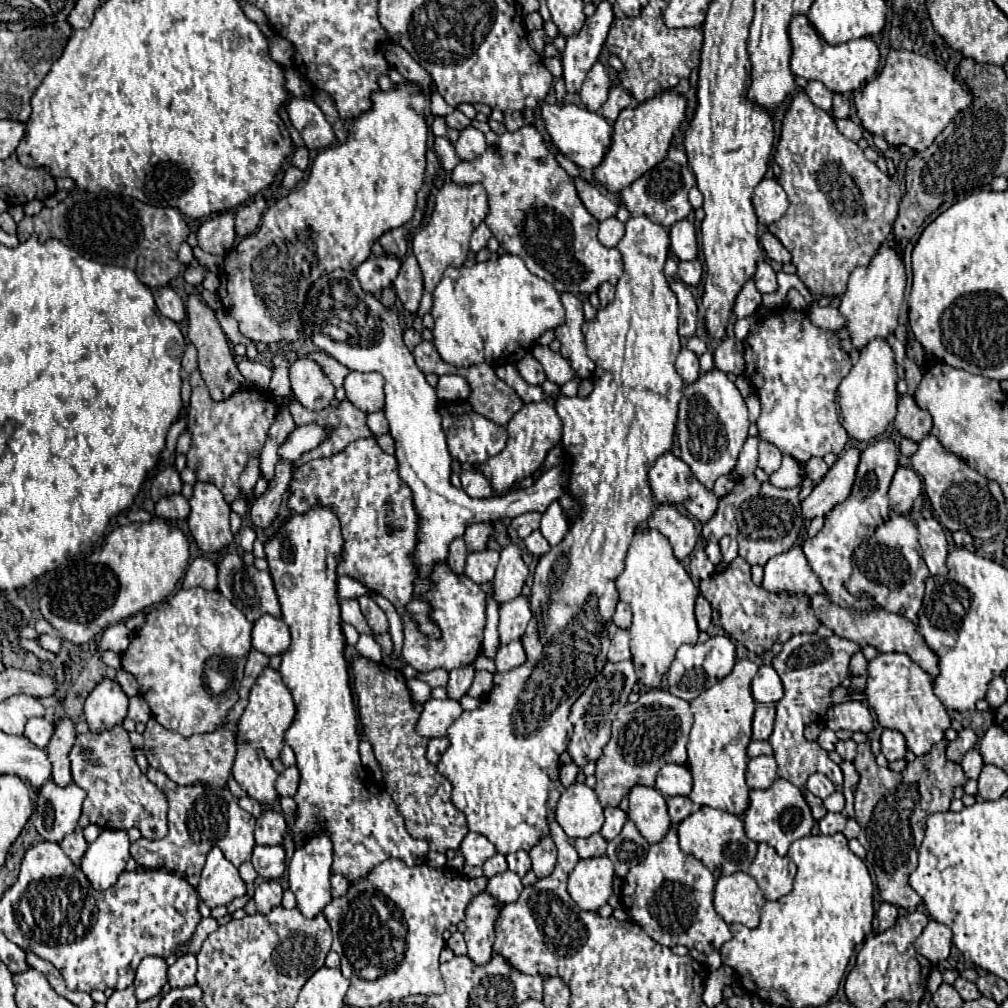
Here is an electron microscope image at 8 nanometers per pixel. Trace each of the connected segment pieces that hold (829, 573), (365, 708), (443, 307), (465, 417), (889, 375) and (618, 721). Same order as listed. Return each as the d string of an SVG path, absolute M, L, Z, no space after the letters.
M882 437L874 443L870 443L860 455L856 483L852 487L850 499L846 499L846 503L840 503L826 515L826 523L816 537L810 537L802 543L802 549L804 549L804 555L810 563L810 567L820 577L820 581L828 593L826 597L840 607L860 609L860 611L872 609L872 605L866 599L852 597L846 591L844 583L848 581L850 571L852 571L852 567L850 567L852 551L862 543L862 539L870 537L870 531L874 531L874 527L878 527L878 523L888 519L888 513L890 513L888 487L890 487L896 467L898 467L898 447L890 437Z
M358 657L352 669L354 691L358 695L358 717L364 729L364 737L372 743L374 755L384 775L384 787L394 799L400 815L406 819L406 829L412 837L428 841L432 851L458 851L464 835L468 833L466 817L450 803L450 781L440 775L436 765L426 759L428 739L418 735L416 731L420 713L414 709L406 677L400 671L394 671L392 667L372 663L364 657Z
M498 255L486 263L476 263L472 267L448 267L442 281L434 289L434 349L440 359L458 369L488 363L492 367L516 365L524 355L528 355L534 341L548 329L560 327L564 319L564 305L556 287L536 275L532 275L524 261L516 255Z
M464 401L464 403L444 403L444 405L438 405L438 413L442 415L442 429L444 429L444 435L446 435L446 443L448 443L448 451L452 455L454 461L458 463L466 463L474 469L478 469L482 463L486 463L492 455L500 453L504 447L506 447L506 441L508 441L508 431L486 419L484 415L478 413L478 417L472 413L472 407Z
M876 337L860 351L858 361L852 365L850 373L842 379L838 387L840 423L850 437L858 441L870 441L886 431L886 427L894 421L898 413L896 383L898 383L898 373L896 373L894 351L886 339Z
M648 689L636 703L626 703L618 709L612 723L612 737L596 761L596 795L602 807L620 805L624 793L634 785L654 787L656 773L666 763L686 765L686 743L692 727L690 703L678 699L664 689Z

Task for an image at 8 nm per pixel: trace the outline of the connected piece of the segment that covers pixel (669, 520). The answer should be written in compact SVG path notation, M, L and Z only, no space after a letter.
M660 505L654 515L648 519L648 527L658 529L662 535L668 537L672 543L674 555L678 559L688 557L694 551L694 545L698 541L698 533L692 525L692 521L676 511L674 505Z

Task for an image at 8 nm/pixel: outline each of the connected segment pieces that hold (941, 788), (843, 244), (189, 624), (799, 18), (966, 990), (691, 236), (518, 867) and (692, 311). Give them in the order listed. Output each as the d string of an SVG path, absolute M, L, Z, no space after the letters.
M868 741L858 743L858 757L854 759L854 765L860 773L860 783L856 789L854 809L856 821L864 835L860 837L860 843L866 849L866 861L876 873L882 901L902 909L914 909L922 901L920 895L908 885L908 877L916 869L918 849L924 839L922 823L926 823L930 813L946 811L950 807L954 787L966 783L962 767L944 759L944 747L946 741L936 743L926 755L909 762L904 773L894 773L888 767L882 769L876 765L876 757Z
M804 91L792 97L782 119L774 161L782 169L776 181L784 187L790 205L768 231L790 251L796 273L812 295L842 295L854 267L870 263L874 251L892 233L902 199L898 185L838 131L834 117L818 109Z
M202 587L180 589L146 615L144 627L132 635L130 647L122 653L122 669L136 677L140 695L150 705L154 719L168 731L184 737L212 733L228 723L228 713L238 701L238 683L244 677L244 665L252 649L252 627L246 615L220 591L206 591Z
M794 15L788 29L790 41L792 41L792 57L790 67L794 75L804 77L806 81L822 81L830 91L834 93L850 93L858 89L862 83L870 81L880 65L880 51L876 43L870 37L852 39L848 43L840 45L824 45L822 37L814 31L806 15Z
M958 977L958 979L956 979L954 989L960 993L960 997L962 997L964 1001L972 1001L972 999L978 999L978 997L980 997L980 991L978 991L976 983L972 983L972 981L964 979L964 977Z
M682 219L670 227L670 239L672 239L672 253L680 261L690 261L696 259L698 255L698 243L696 229L692 222Z
M516 851L512 855L506 855L508 869L514 871L518 877L524 877L530 871L530 855L526 851Z
M670 281L670 289L678 297L678 305L680 305L680 327L678 327L678 335L688 339L688 337L692 337L696 333L696 323L698 323L696 301L694 301L692 293L688 291L688 287L682 281Z

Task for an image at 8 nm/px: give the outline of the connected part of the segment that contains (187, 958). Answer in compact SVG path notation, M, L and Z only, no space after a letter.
M182 955L168 969L170 987L188 987L196 983L196 955Z

